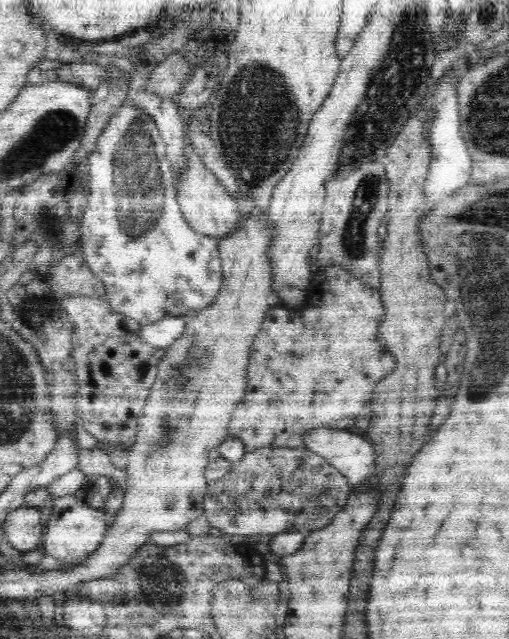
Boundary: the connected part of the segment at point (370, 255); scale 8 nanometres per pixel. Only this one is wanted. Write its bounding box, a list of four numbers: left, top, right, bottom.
[316,161,389,290]

